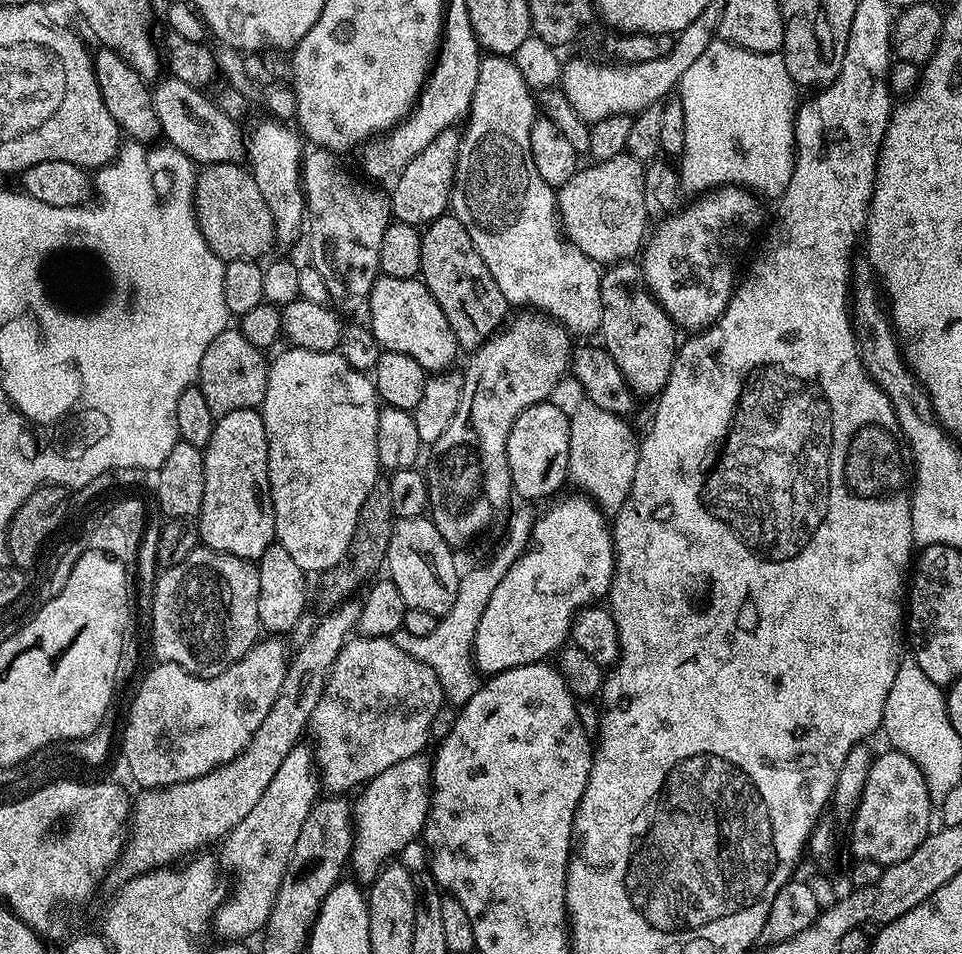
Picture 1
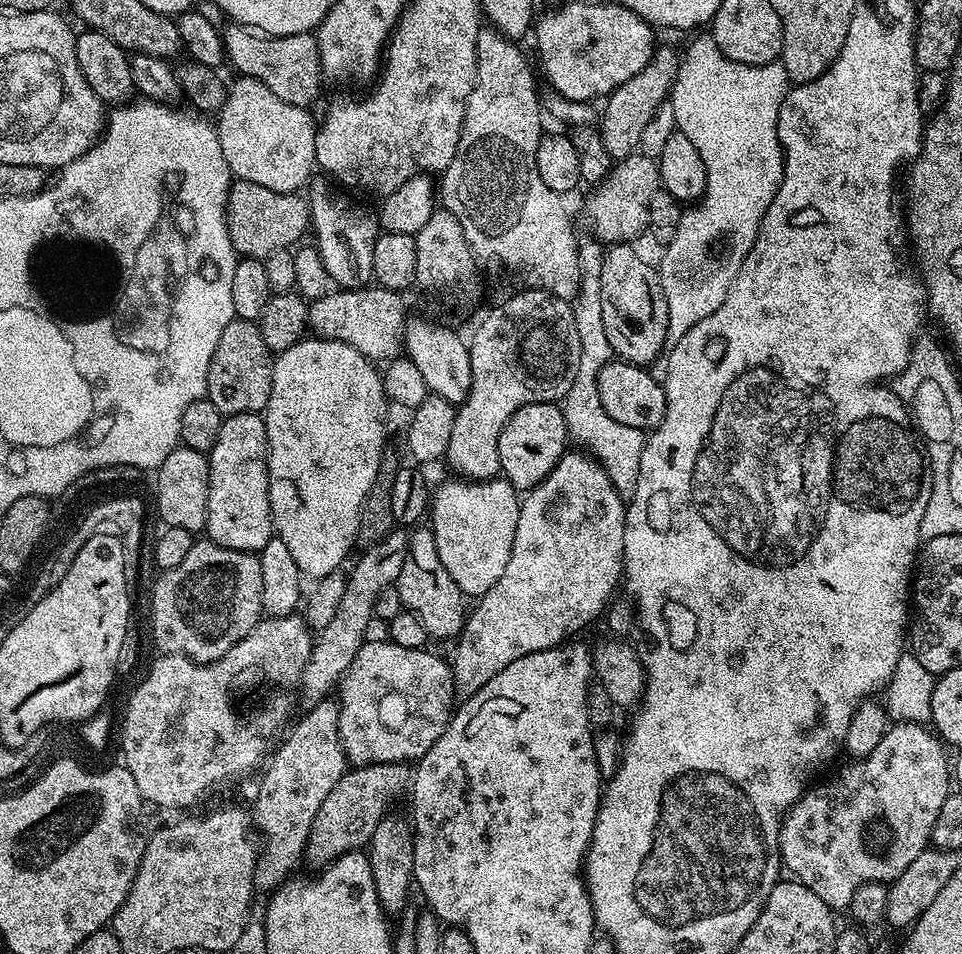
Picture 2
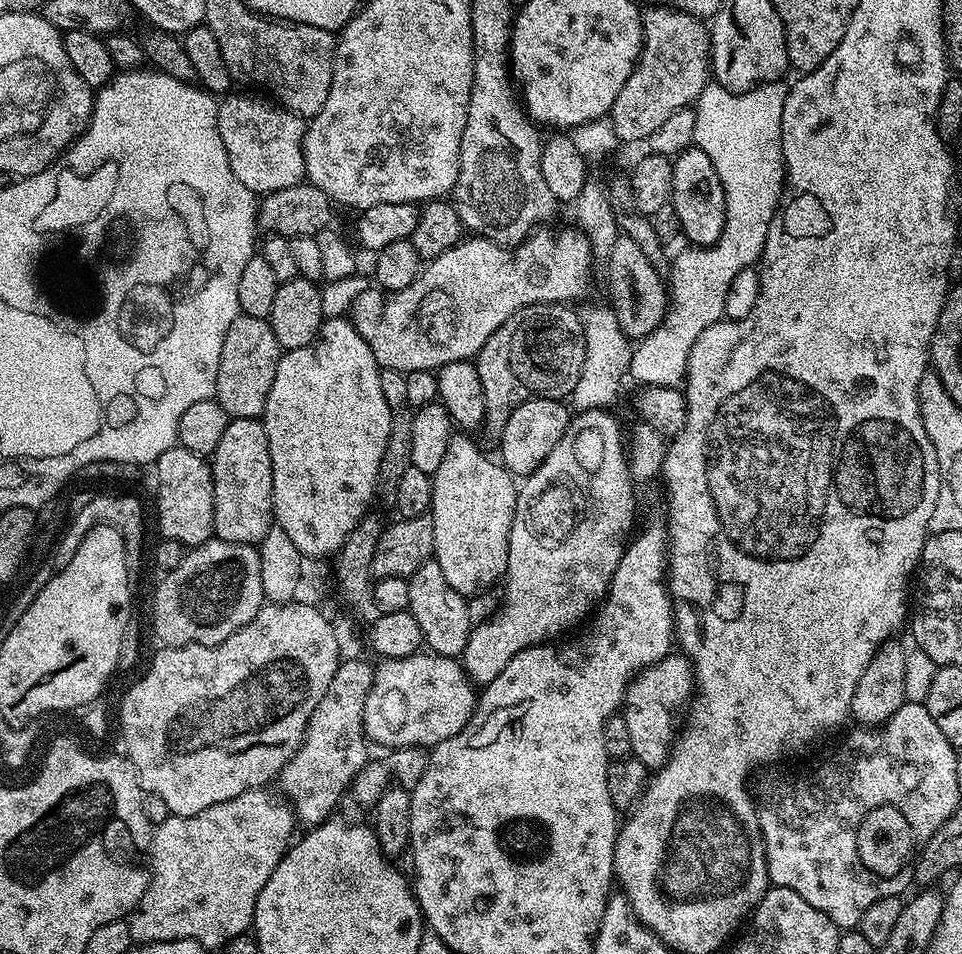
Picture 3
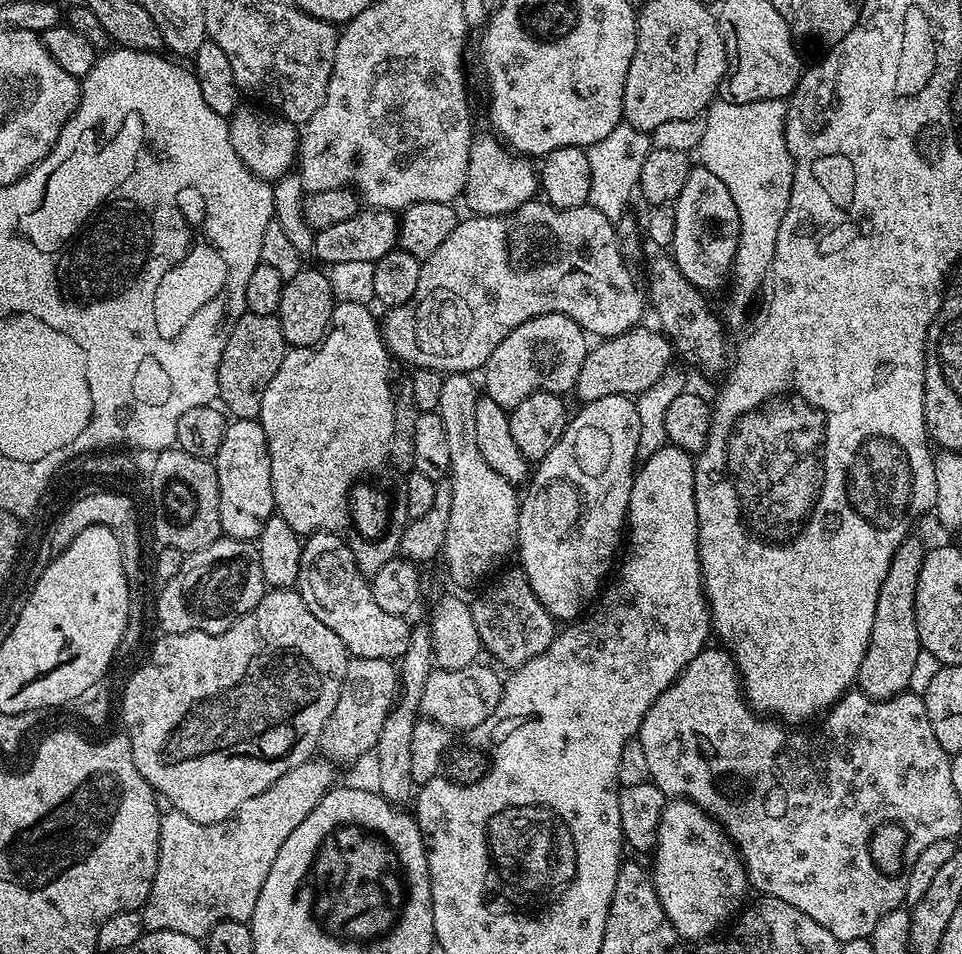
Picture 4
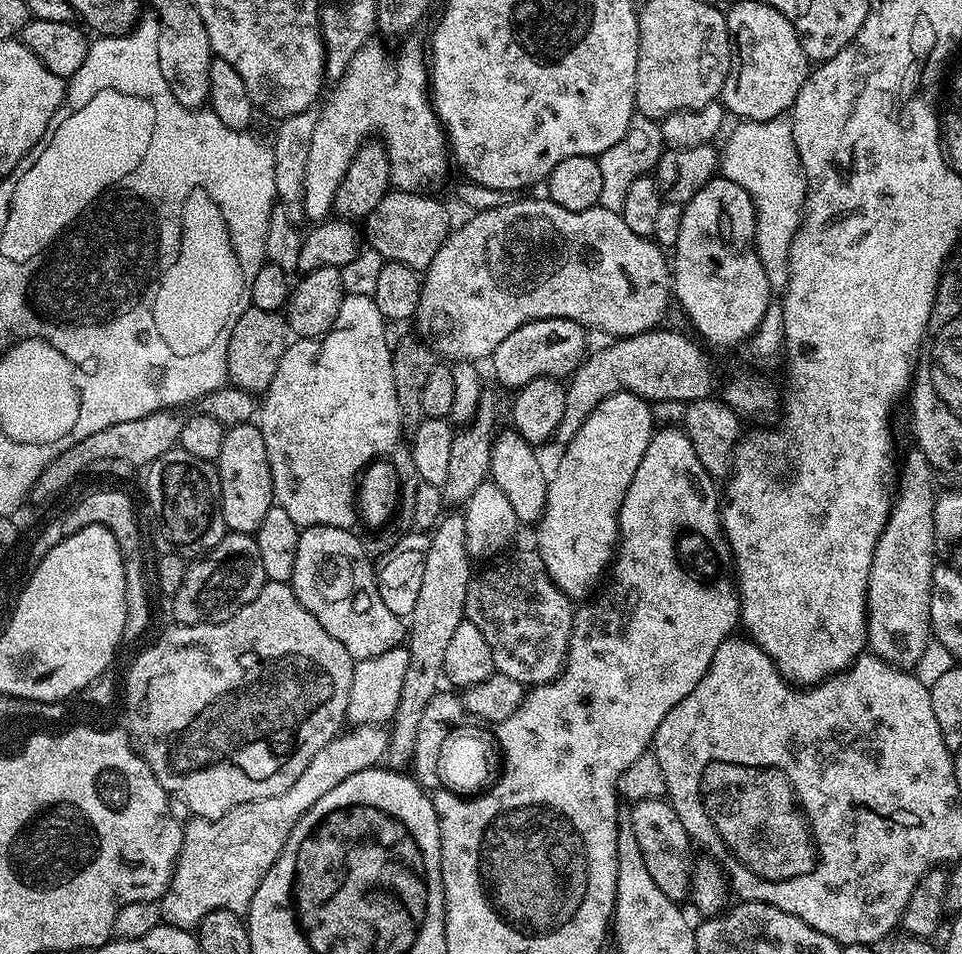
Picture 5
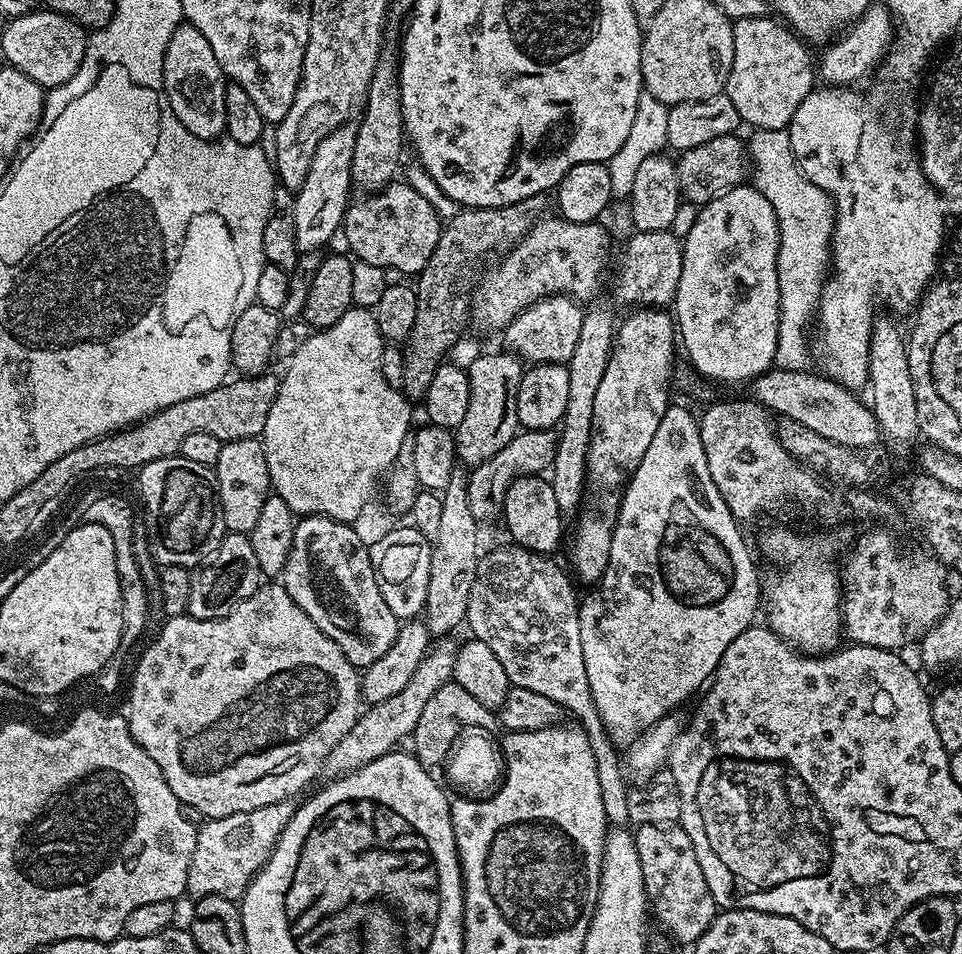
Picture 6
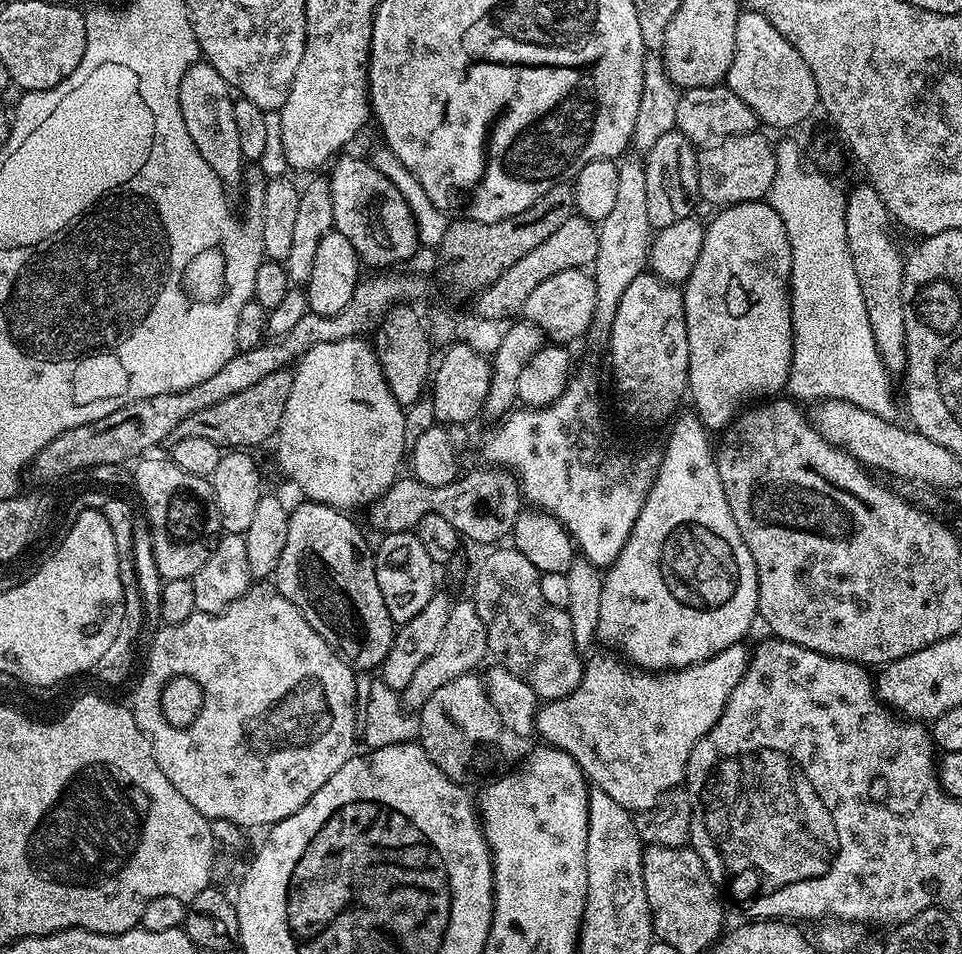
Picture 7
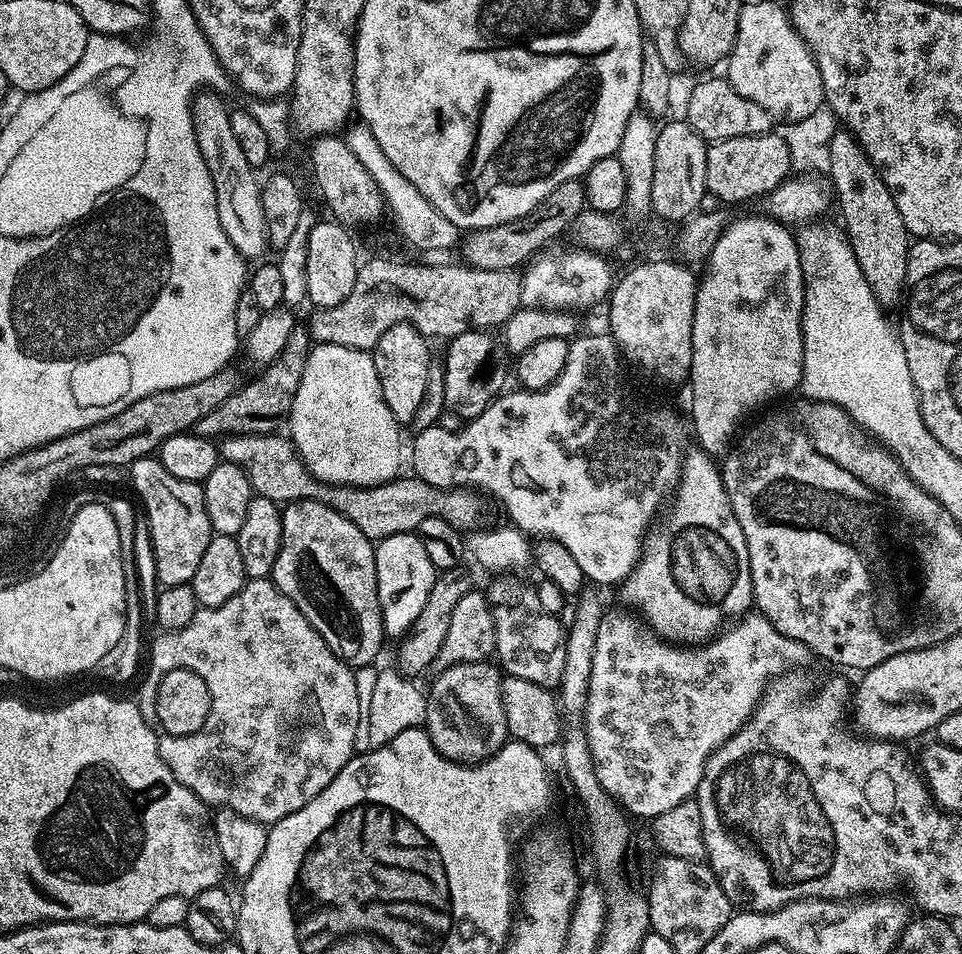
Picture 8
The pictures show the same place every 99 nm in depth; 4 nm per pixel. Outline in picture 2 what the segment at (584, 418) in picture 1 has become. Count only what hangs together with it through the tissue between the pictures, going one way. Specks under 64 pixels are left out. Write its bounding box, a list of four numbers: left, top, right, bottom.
[562,324,645,502]

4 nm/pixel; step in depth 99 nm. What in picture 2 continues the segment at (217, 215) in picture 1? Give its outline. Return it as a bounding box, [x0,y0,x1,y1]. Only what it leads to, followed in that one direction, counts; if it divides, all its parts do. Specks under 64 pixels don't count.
[226,179,310,261]

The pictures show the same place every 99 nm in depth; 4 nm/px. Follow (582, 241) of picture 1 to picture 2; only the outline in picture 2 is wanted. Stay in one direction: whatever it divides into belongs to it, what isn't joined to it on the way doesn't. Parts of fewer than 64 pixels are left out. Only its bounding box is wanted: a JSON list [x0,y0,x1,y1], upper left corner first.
[588,154,661,246]

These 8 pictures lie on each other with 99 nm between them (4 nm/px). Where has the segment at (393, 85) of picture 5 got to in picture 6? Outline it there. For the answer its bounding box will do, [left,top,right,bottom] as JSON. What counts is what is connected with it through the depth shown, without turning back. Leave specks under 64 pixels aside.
[292,126,356,253]

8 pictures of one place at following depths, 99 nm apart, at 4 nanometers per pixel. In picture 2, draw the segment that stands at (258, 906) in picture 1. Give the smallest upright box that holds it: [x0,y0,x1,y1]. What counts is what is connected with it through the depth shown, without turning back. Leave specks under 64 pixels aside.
[250,698,346,894]

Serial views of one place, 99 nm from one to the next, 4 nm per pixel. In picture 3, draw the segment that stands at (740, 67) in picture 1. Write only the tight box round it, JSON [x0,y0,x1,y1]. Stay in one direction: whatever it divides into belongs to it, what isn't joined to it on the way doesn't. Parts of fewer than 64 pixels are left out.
[628,79,789,388]

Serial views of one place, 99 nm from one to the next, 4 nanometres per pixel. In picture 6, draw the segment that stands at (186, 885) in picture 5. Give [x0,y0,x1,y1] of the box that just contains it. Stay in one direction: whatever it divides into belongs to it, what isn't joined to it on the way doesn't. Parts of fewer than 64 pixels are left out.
[187,638,457,901]

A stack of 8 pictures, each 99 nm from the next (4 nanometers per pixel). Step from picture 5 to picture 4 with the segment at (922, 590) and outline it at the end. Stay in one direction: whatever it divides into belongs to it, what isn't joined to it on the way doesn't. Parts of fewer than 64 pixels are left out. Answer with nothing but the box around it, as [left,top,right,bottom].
[856,538,925,700]

